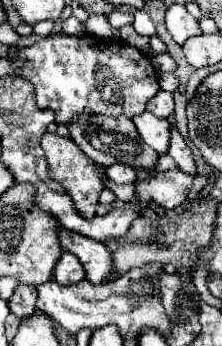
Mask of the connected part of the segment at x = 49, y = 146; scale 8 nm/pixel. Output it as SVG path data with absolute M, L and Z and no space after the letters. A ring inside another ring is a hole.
M44 134L42 136L42 150L46 154L46 162L48 162L48 174L52 180L60 182L62 188L70 194L72 204L76 208L76 212L84 218L94 218L96 216L96 206L98 206L98 196L100 190L104 188L100 176L96 174L96 166L90 158L86 158L80 148L70 140L70 138L62 138L58 134Z

